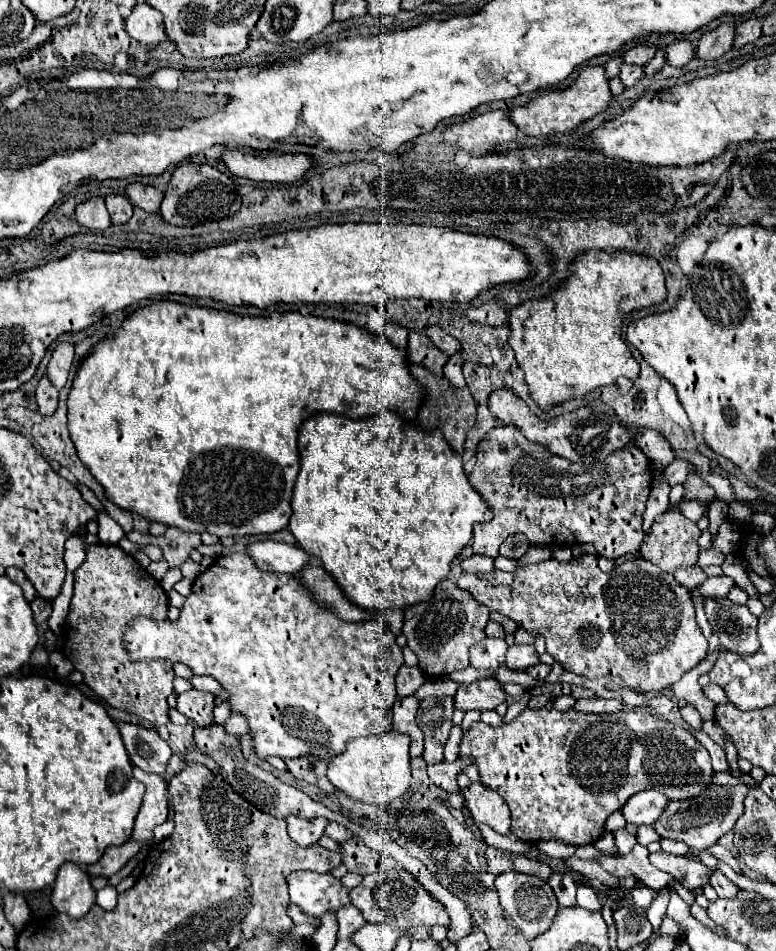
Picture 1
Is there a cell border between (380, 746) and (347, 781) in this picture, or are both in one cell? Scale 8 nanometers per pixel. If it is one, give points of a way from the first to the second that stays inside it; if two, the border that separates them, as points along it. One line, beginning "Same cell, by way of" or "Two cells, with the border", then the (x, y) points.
Same cell, by way of (367, 768), (348, 785)

